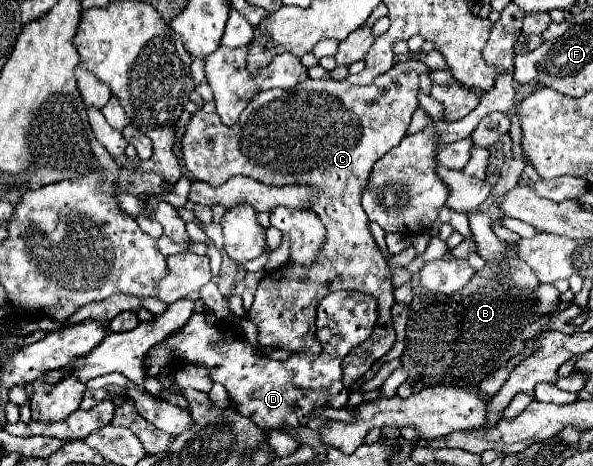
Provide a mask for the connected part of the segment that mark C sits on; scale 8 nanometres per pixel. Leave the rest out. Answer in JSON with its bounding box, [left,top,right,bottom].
[182,59,430,389]

